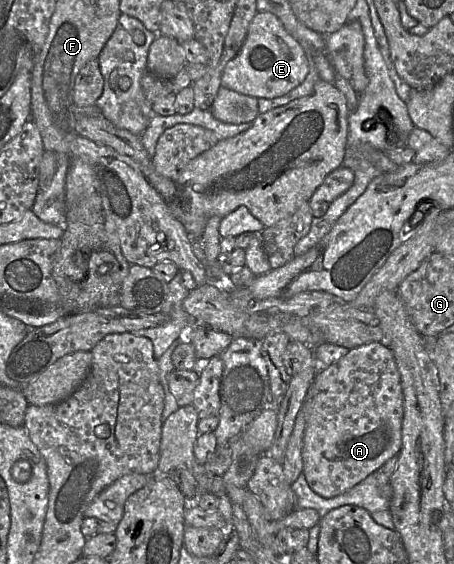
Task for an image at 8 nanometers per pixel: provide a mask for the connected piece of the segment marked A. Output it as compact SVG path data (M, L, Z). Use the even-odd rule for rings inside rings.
M371 342L349 350L339 361L318 372L312 385L314 388L313 395L310 399L305 398L304 406L302 406L306 418L303 446L303 474L306 477L308 485L314 492L324 498L332 498L351 489L380 468L390 458L399 454L402 447L402 421L404 415L404 397L401 377L392 350L382 342Z

